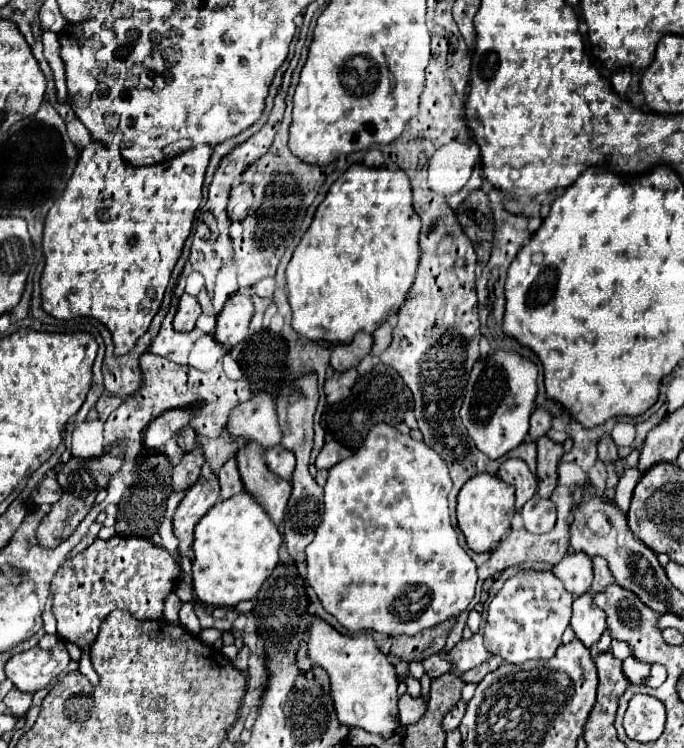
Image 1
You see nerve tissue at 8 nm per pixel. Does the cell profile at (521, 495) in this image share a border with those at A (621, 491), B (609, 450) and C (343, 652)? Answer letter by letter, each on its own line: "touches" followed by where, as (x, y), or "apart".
A: apart
B: apart
C: apart

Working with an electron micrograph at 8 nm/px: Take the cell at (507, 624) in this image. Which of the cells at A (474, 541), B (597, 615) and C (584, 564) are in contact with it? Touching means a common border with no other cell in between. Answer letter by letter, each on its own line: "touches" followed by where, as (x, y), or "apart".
A: apart
B: touches (571, 611)
C: touches (562, 583)

